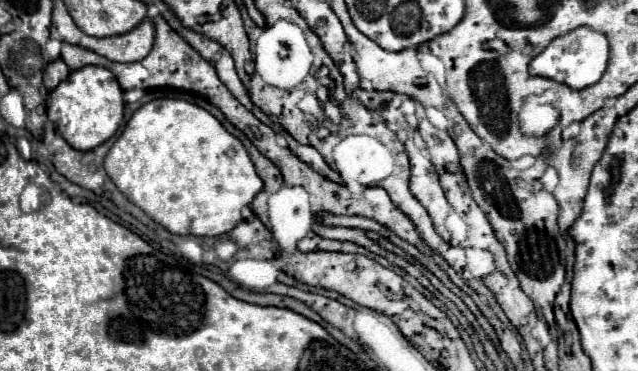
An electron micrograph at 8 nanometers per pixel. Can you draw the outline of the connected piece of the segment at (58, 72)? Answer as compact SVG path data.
M57 59L57 61L51 61L51 63L45 67L43 83L45 83L45 87L51 91L51 89L55 89L67 75L69 75L69 67L67 67L61 59Z

